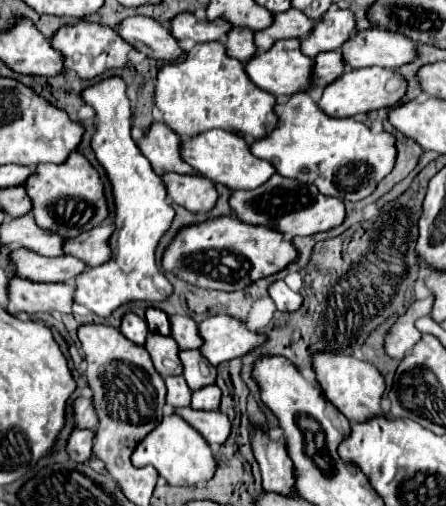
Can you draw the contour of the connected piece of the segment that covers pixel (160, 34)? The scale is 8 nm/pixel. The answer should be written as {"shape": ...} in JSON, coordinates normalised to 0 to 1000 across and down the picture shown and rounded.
{"shape":[[[283,34],[283,42],[265,49],[265,69],[336,117],[390,121],[408,109],[408,97],[381,61],[336,34]]]}

